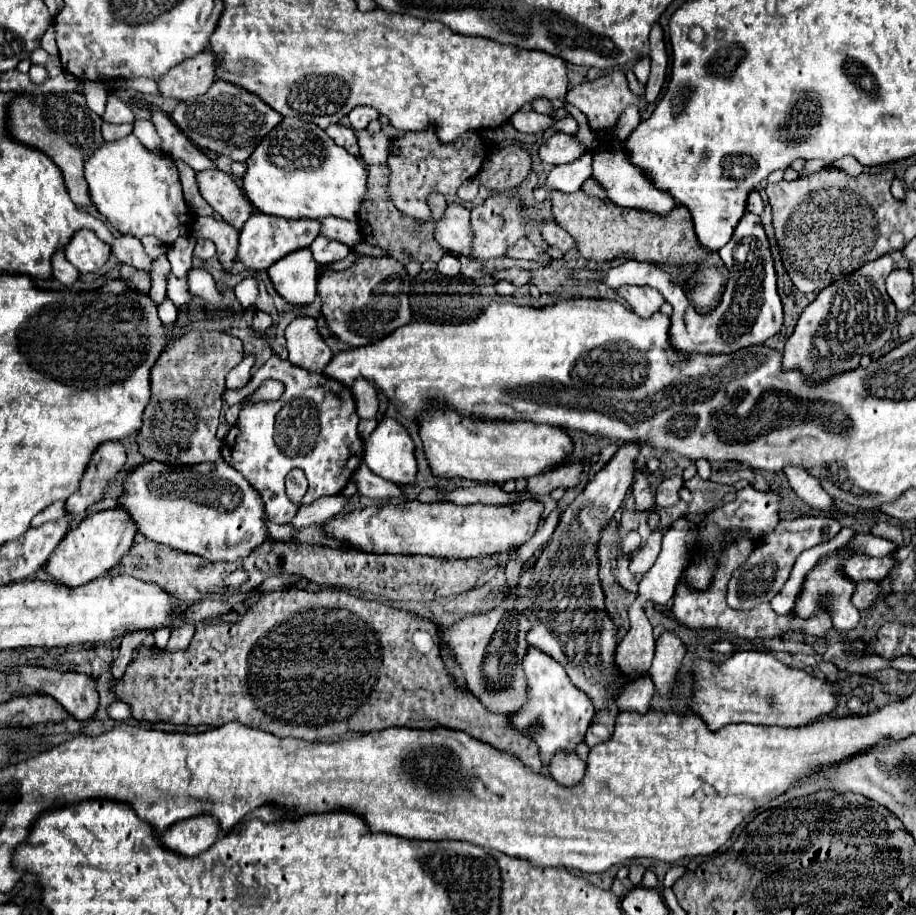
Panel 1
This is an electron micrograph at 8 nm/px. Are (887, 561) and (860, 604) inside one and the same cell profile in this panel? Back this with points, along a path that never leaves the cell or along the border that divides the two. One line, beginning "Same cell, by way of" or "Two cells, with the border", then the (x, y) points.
Two cells, with the border (855, 583), (863, 580), (874, 580), (881, 583)

